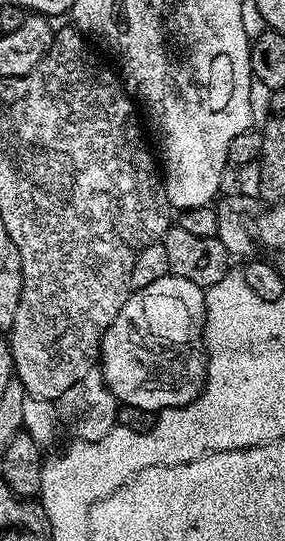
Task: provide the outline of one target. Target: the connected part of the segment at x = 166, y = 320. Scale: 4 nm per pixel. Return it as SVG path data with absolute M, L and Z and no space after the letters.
M170 275L163 279L155 279L151 287L130 292L119 315L115 315L111 327L101 336L99 375L104 378L105 385L115 394L121 405L143 407L154 411L173 409L176 405L184 404L184 395L161 393L161 389L197 391L202 388L207 360L207 354L203 348L204 332L205 290L182 277Z

